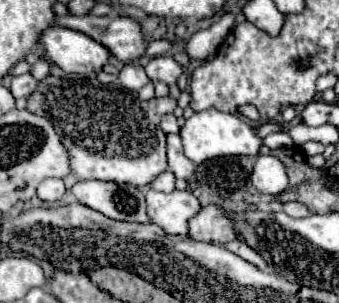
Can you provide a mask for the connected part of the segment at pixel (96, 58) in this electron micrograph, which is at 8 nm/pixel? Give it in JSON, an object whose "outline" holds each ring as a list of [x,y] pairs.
{"outline":[[[58,25],[48,27],[38,37],[38,45],[42,47],[44,57],[66,73],[86,75],[100,71],[110,57],[106,47],[96,43],[88,35]]]}

